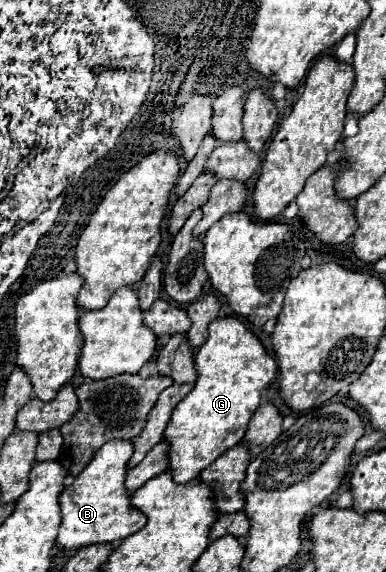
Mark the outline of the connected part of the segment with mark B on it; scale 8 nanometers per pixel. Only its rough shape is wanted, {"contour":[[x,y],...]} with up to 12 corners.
{"contour":[[132,441],[104,443],[60,493],[58,549],[146,525],[124,489]]}

